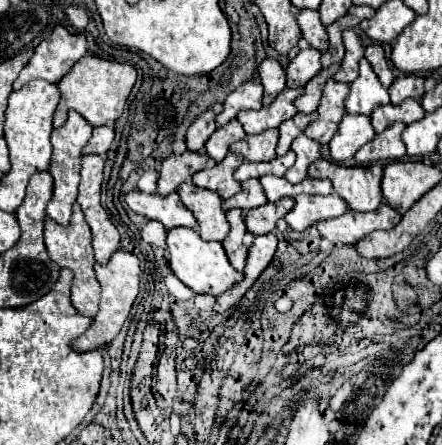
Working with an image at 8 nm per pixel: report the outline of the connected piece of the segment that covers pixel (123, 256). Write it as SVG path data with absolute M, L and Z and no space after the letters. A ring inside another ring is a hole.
M116 250L108 264L94 264L94 272L96 272L96 278L98 278L100 290L102 290L100 304L98 304L98 314L92 318L92 326L72 342L72 348L76 352L102 348L112 338L116 338L116 334L120 332L122 324L126 322L126 318L130 314L130 308L132 308L132 302L134 302L134 298L138 296L138 290L140 290L140 280L138 280L140 260L126 250Z

